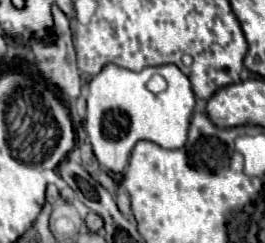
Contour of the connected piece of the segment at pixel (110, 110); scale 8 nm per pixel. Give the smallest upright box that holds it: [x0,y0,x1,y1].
[85,64,195,172]

